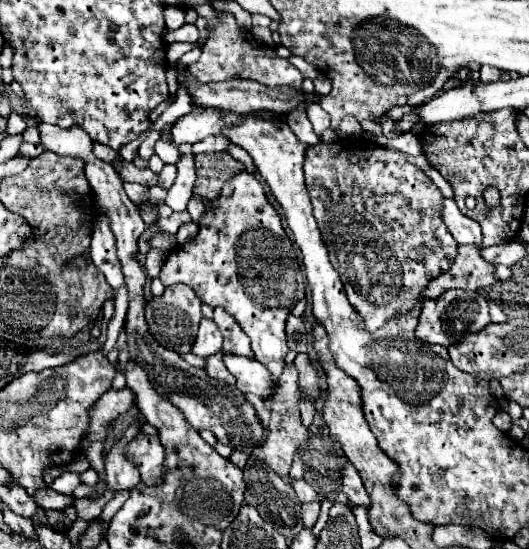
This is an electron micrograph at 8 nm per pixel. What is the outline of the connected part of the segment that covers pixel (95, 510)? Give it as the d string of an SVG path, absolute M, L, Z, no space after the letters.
M108 489L104 491L104 497L102 499L94 499L94 503L84 503L84 499L76 499L74 501L74 507L76 507L76 511L78 511L78 517L80 519L96 519L100 513L102 513L102 509L104 509L104 505L110 501L110 493L108 493Z

